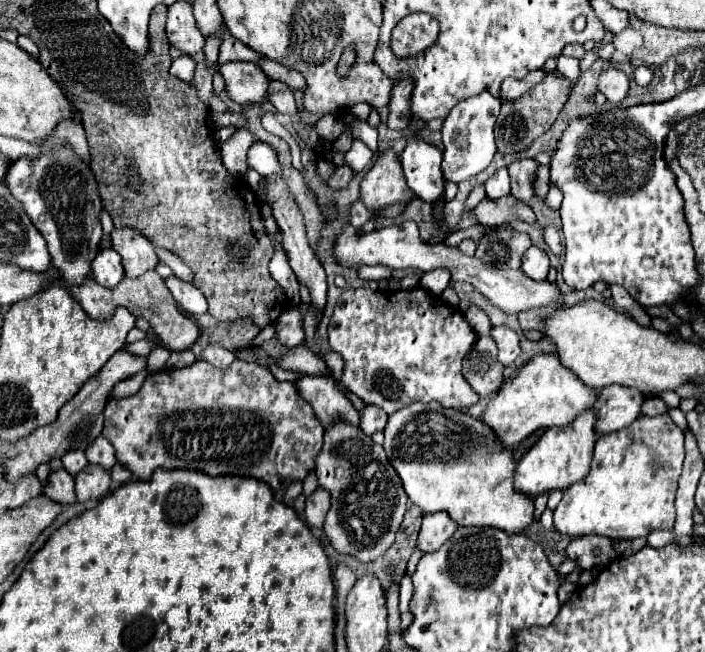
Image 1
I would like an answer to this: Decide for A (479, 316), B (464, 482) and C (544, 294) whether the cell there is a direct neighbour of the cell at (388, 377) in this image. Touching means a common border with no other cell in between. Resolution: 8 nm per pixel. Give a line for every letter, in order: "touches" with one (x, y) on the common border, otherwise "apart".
A: touches (470, 324)
B: touches (427, 403)
C: touches (447, 303)

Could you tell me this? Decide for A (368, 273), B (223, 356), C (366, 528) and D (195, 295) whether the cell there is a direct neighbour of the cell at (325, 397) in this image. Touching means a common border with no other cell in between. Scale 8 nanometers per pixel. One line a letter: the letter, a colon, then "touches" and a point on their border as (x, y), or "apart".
A: apart
B: apart
C: touches (343, 420)
D: apart

